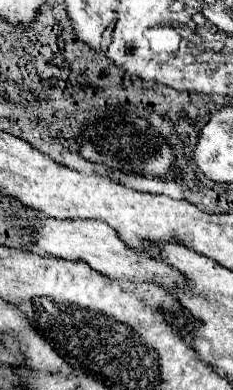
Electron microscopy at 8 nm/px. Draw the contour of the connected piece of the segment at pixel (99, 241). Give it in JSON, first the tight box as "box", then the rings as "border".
{"box":[33,219,187,291],"border":[[[39,219],[37,229],[33,231],[33,239],[37,245],[39,253],[51,255],[51,257],[61,257],[69,261],[85,261],[91,269],[111,277],[111,279],[121,279],[129,283],[153,283],[163,287],[165,291],[175,291],[179,287],[187,285],[187,279],[183,277],[181,271],[175,267],[157,261],[153,257],[147,257],[145,253],[137,253],[129,249],[119,235],[103,221],[91,221],[91,219]]]}

